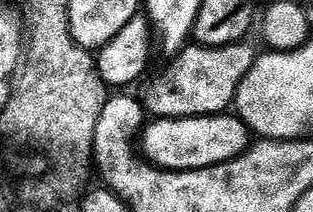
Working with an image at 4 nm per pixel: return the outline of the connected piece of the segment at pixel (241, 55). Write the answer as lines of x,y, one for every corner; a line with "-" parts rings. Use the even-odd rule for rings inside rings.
248,43
223,45
211,49
189,44
172,60
168,71
148,89
146,109
153,118
214,117
233,108
236,92
254,67
258,53

